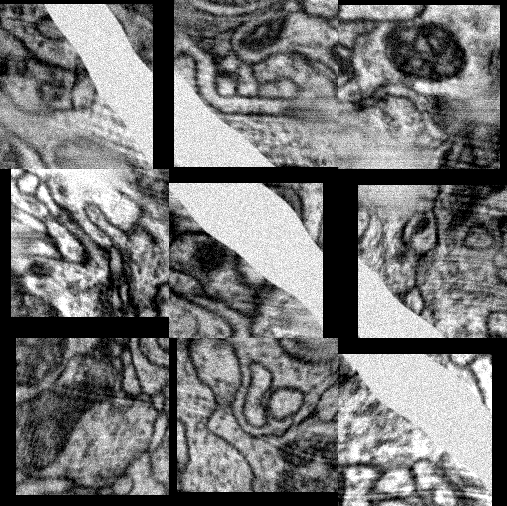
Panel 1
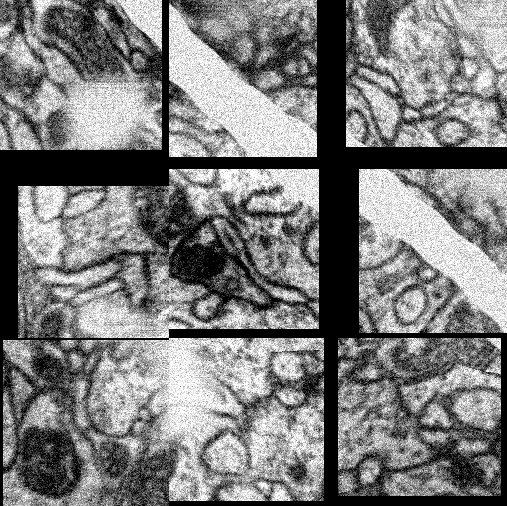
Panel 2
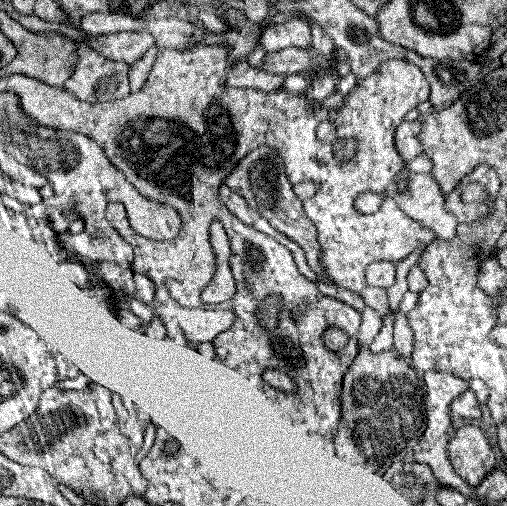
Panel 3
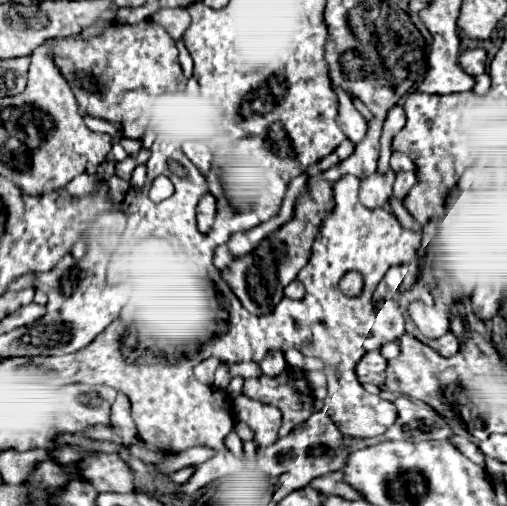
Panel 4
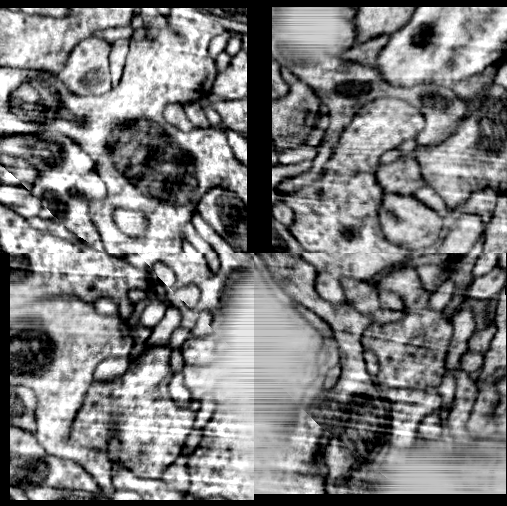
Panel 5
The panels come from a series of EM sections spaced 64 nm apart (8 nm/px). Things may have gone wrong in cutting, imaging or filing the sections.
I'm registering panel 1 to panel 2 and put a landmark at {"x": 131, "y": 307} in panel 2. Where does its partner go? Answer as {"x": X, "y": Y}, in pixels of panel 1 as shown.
{"x": 288, "y": 102}

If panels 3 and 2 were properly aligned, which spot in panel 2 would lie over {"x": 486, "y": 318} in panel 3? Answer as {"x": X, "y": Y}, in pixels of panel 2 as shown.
{"x": 349, "y": 460}

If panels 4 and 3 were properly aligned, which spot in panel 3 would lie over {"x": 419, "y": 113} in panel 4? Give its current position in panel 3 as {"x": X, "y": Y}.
{"x": 426, "y": 348}

